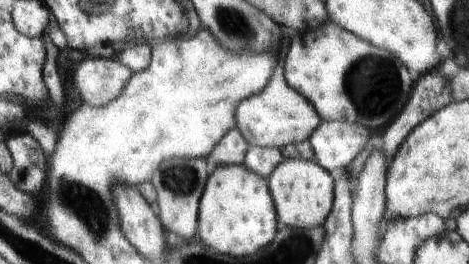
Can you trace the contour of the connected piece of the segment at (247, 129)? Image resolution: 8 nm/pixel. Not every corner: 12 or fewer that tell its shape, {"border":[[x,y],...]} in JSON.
{"border":[[285,80],[242,100],[237,129],[249,146],[307,141],[318,113]]}

